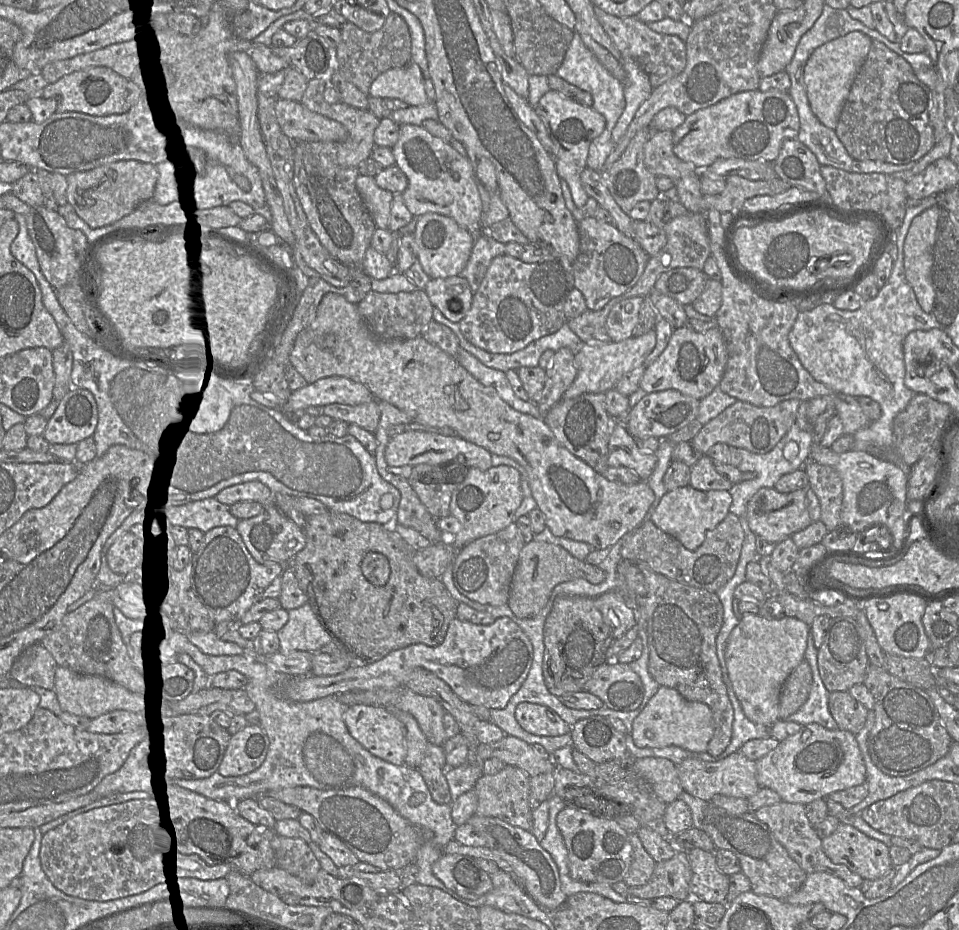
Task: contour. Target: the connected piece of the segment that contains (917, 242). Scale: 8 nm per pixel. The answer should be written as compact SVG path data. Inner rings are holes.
M938 205L917 215L904 241L905 276L926 313L932 312L935 301L933 265L939 215Z

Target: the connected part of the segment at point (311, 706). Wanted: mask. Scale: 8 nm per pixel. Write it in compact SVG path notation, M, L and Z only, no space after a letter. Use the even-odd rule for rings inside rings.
M157 631L158 653L165 653L172 662L189 655L210 677L230 670L236 670L246 676L247 683L244 689L254 702L256 710L245 716L249 724L259 723L269 738L269 750L265 761L255 771L241 776L224 776L216 771L209 777L195 778L188 774L165 771L162 761L154 758L148 749L145 737L131 749L120 769L105 776L91 792L103 798L117 793L142 792L158 784L180 781L184 787L207 798L237 803L242 799L259 798L272 791L297 786L309 786L320 790L362 787L388 802L410 823L426 831L426 842L419 848L414 862L418 867L415 882L437 887L461 902L461 898L457 898L454 891L445 888L432 871L433 863L443 855L443 847L454 839L457 825L451 817L451 804L438 804L433 801L418 769L386 762L372 755L356 741L348 732L343 720L348 706L340 702L337 695L309 702L290 701L280 694L284 682L289 678L267 664L264 657L246 653L209 655L193 644L187 634L182 631ZM417 792L424 793L425 800L421 805L412 808L408 801Z

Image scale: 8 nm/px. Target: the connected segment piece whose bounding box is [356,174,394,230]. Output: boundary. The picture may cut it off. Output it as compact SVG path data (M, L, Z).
M361 174L356 179L356 188L377 228L386 230L394 194L380 188L374 177Z

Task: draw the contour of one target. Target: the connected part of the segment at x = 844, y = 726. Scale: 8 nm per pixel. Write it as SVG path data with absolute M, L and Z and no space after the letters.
M848 691L829 692L828 709L838 729L856 735L865 726L868 709Z

